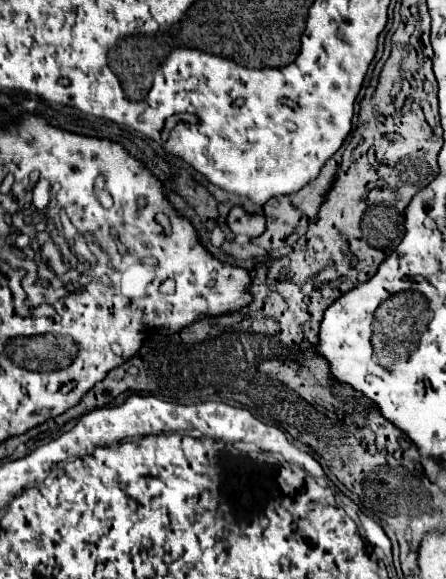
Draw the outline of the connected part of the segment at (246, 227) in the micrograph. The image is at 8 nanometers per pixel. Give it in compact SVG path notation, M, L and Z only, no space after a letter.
M233 208L227 216L227 226L235 236L247 236L257 238L265 232L265 218L263 216L251 216L243 208Z

